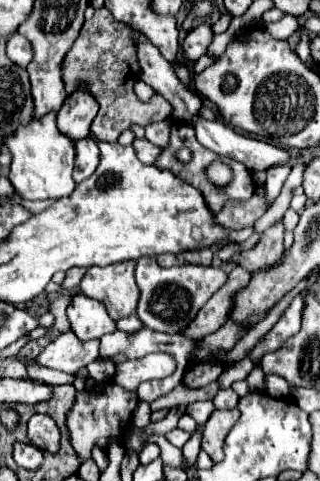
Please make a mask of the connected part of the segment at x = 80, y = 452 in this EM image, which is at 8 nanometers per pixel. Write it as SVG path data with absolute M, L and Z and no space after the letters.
M114 379L106 381L98 393L90 391L76 391L76 401L66 415L66 427L70 431L70 445L74 447L80 463L88 461L92 455L92 447L100 447L102 451L108 449L112 441L124 441L124 435L130 427L130 415L138 405L138 393L128 391L114 383Z

